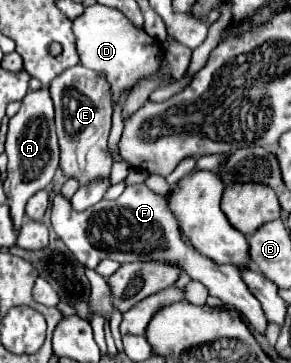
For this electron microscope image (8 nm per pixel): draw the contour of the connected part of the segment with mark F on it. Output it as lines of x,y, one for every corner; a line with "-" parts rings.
144,183
126,185
118,199
100,201
84,213
72,211
70,201
58,193
52,205
52,227
64,245
72,251
72,255
88,269
96,269
102,259
114,259
118,263
162,261
180,267
192,281
202,283
212,297
220,297
228,309
238,309
258,331
266,329
264,311
258,299
240,279
238,269
234,265
218,265
212,259
200,255
194,247
186,245
172,213
168,213
166,199
152,193

